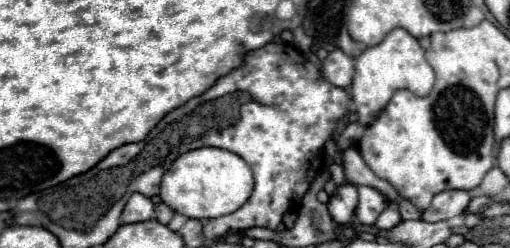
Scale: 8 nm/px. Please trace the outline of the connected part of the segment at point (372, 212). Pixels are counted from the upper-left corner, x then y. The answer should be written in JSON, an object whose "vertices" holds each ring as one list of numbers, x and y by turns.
{"vertices":[[358,186,358,194,360,194,360,202,356,208,356,220,372,226,386,208,386,196,370,186]]}

